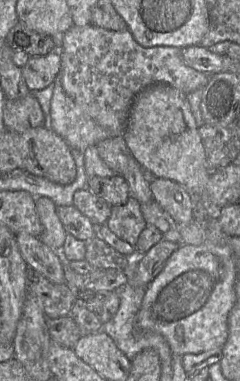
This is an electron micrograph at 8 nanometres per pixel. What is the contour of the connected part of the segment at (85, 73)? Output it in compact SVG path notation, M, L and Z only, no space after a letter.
M93 24L82 27L73 25L67 30L63 35L60 57L60 79L64 91L88 117L108 131L110 137L123 136L132 103L141 90L153 84L165 83L188 94L194 90L204 88L211 75L186 65L180 47L143 47L136 42L129 29L113 31Z

